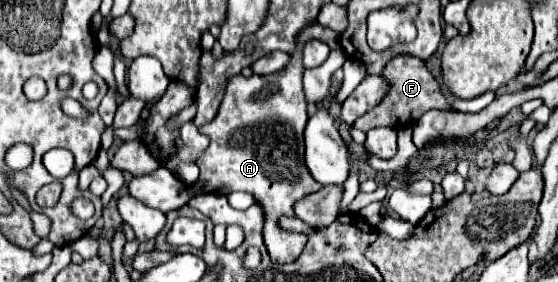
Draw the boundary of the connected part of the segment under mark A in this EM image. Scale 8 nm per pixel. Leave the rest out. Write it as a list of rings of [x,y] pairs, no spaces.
[[[317,21],[297,35],[297,47],[289,55],[289,65],[271,75],[235,75],[229,79],[219,113],[199,131],[211,137],[211,145],[195,161],[201,169],[201,193],[229,195],[233,191],[251,193],[265,209],[263,237],[273,263],[289,263],[301,255],[307,237],[295,231],[283,231],[277,221],[281,215],[295,215],[293,203],[321,189],[313,181],[303,161],[303,129],[307,125],[307,101],[303,97],[303,45],[311,39],[325,42],[337,49],[337,33]]]

